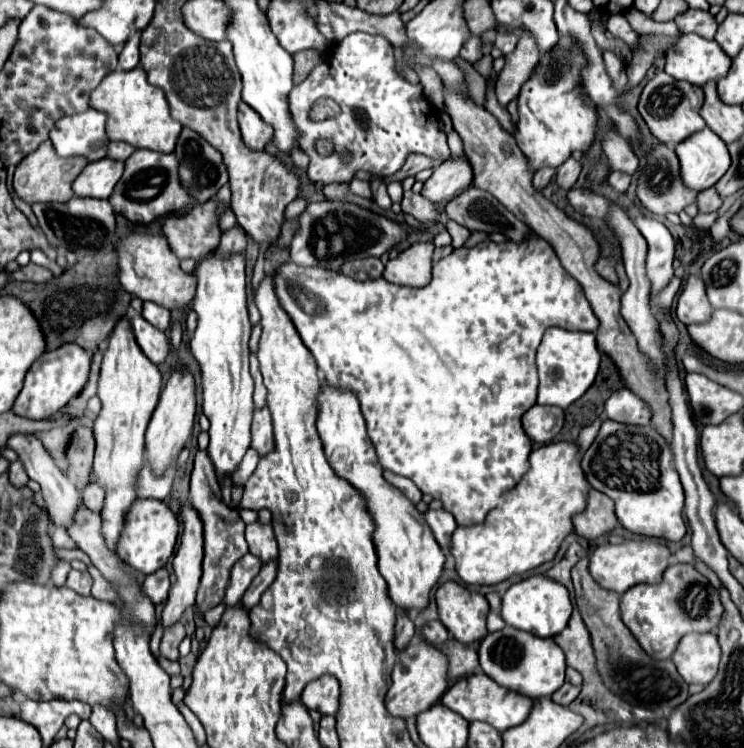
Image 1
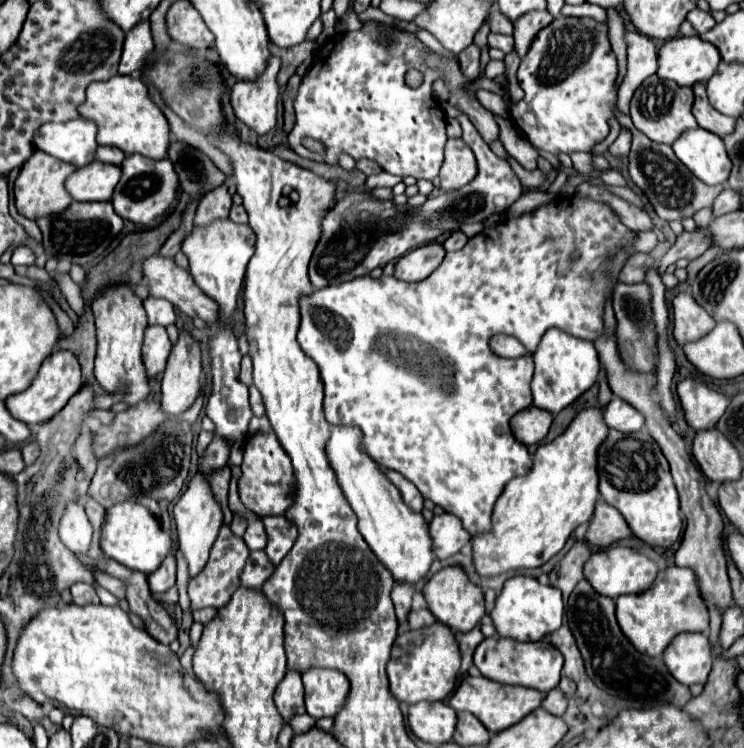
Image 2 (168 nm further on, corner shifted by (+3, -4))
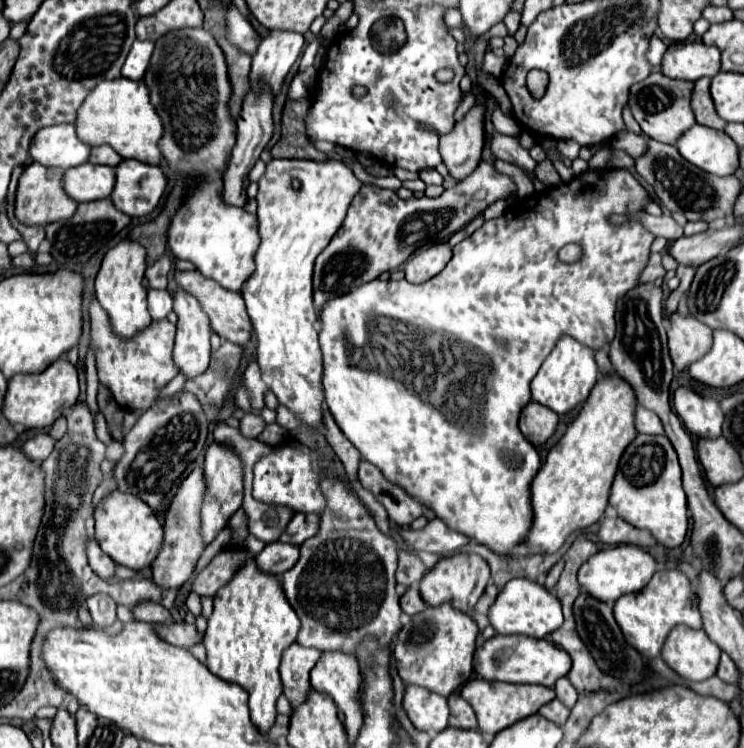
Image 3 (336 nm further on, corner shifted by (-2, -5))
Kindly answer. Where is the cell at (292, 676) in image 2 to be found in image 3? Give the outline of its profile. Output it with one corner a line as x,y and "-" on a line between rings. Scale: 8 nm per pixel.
291,644
283,652
279,674
281,674
283,694
287,696
291,706
305,704
305,700
309,696
309,688
311,688
309,672
317,664
319,656
321,654
317,650
301,648
299,644

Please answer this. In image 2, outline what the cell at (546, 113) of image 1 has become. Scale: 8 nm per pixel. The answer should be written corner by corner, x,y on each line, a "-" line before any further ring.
562,17
554,19
548,27
544,27
536,39
532,41
526,57
518,67
518,83
526,93
524,99
510,107
510,115
516,127
522,129
526,139
552,155
556,153
574,153
574,151
590,151
596,143
608,137
610,125
608,121
614,117
616,107
616,87
614,79
618,75
616,55
608,41
608,25
598,23
590,17

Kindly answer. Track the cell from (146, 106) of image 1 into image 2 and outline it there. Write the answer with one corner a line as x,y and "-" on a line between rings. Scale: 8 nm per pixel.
114,75
108,81
94,81
86,89
86,101
78,107
82,119
96,123
98,145
120,147
126,155
140,153
150,159
164,159
170,143
168,121
158,105
152,103
146,83
138,77

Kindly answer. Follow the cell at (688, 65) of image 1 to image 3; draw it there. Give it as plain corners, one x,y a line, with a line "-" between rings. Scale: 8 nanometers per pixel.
675,42
667,48
661,72
667,78
695,82
703,76
713,78
719,72
719,48
703,42

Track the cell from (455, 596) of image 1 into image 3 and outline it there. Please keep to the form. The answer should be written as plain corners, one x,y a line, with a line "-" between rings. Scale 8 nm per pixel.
461,552
461,554
439,560
435,564
435,568
423,576
419,588
421,588
421,598
429,606
441,606
441,604
449,602
455,610
469,614
469,612
473,612
477,600
483,596
487,582
489,582
489,566
487,566
487,562
477,554

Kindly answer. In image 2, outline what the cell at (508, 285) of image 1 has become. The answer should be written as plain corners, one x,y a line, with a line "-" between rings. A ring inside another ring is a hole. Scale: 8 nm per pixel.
570,195
570,199
578,199
578,203
576,201
558,201
558,199
566,199
566,197
556,197
550,203
540,205
534,211
528,211
528,213
522,213
518,217
506,219
500,225
488,227
486,233
470,237
468,243
460,251
446,253
442,265
430,277
426,277
424,281
406,283
406,281
398,281
398,279
388,277
388,275
382,275
380,279
372,279
372,277
366,275
366,277
356,277
354,281
324,287
320,291
314,291
310,297
300,299
302,323
300,323
300,331
298,331
298,343
302,345
304,353
316,361
316,365
320,369
320,376
324,387
326,387
324,389
323,407
326,411
328,423
330,425
354,425
354,427
358,427
362,431
360,449
372,461
380,463
380,467
394,469
394,471
402,473
408,481
412,481
418,487
418,491
422,493
424,499
430,499
434,505
442,507
446,513
454,513
464,523
464,527
470,535
480,535
480,533
490,531
490,527
492,527
492,509
494,509
496,499
504,491
506,483
510,479
514,479
516,475
526,475
532,467
532,457
530,457
526,445
512,437
512,431
510,431
508,423
518,411
532,405
532,393
530,393
530,381
532,381
532,373
534,373
532,355
534,355
542,335
550,327
558,327
558,329
562,329
562,331
566,331
566,333
570,333
578,339
596,341
602,335
602,315
604,315
606,299
612,295
612,291
618,283
618,273
620,273
624,261
634,253
632,243
634,243
636,233
620,223
620,219
612,211
612,207
608,207
606,203
596,203
592,199
580,199
576,195
-
574,251
578,251
580,257
576,261
570,261
570,255
-
426,325
452,325
452,327
436,327
436,343
432,343
432,339
428,339
428,347
432,347
436,359
438,359
436,351
440,351
440,359
454,365
454,385
452,385
450,391
442,389
436,383
430,383
428,381
428,371
424,371
424,363
420,363
420,359
416,359
416,343
420,343
420,351
424,351
424,347
426,347
-
496,333
514,335
526,347
526,355
516,357
516,359
502,359
502,357
494,355
490,345
488,345
488,339

